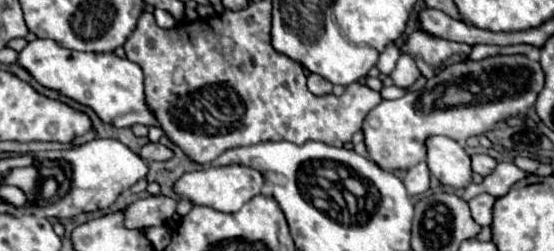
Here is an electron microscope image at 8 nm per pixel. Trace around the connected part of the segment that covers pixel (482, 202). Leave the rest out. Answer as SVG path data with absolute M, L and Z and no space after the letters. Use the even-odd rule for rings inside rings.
M477 195L469 201L469 209L471 209L471 215L475 219L475 223L479 225L489 225L491 223L491 207L493 207L493 201L495 197L493 195Z

